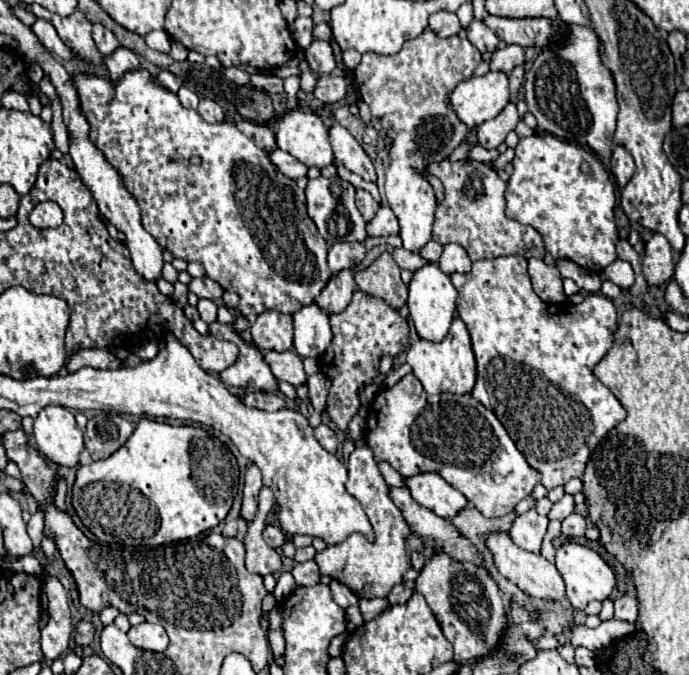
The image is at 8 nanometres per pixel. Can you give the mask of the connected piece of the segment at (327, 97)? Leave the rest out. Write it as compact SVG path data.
M345 74L341 76L319 76L313 96L325 104L335 104L345 98L349 88L349 80Z

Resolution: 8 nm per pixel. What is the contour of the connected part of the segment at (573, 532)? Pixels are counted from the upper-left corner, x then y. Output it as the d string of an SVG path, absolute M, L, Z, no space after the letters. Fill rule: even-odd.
M571 514L563 520L563 526L561 526L561 532L565 536L583 536L585 534L585 518L581 514Z

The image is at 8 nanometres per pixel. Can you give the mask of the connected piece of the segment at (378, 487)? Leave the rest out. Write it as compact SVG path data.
M357 446L353 454L349 456L349 480L347 480L347 492L357 498L363 504L363 510L373 524L375 540L367 540L367 536L355 532L347 540L335 546L327 546L325 552L319 552L315 556L315 562L319 564L321 574L339 580L345 584L355 596L359 598L385 598L395 584L403 582L405 570L411 568L411 558L405 550L405 540L409 536L409 526L405 524L401 510L391 502L389 486L385 478L381 476L377 462L373 460L373 452L367 446Z

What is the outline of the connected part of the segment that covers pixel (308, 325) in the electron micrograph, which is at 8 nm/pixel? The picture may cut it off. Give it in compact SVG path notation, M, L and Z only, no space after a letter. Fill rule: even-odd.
M313 302L295 312L293 320L295 320L295 340L293 340L295 352L301 358L319 358L319 354L327 350L333 338L329 316Z

